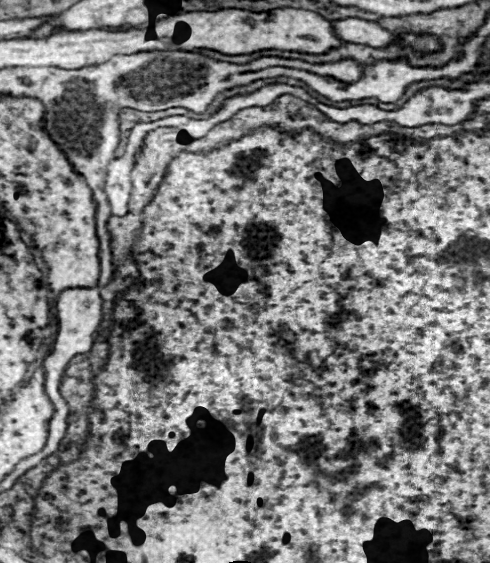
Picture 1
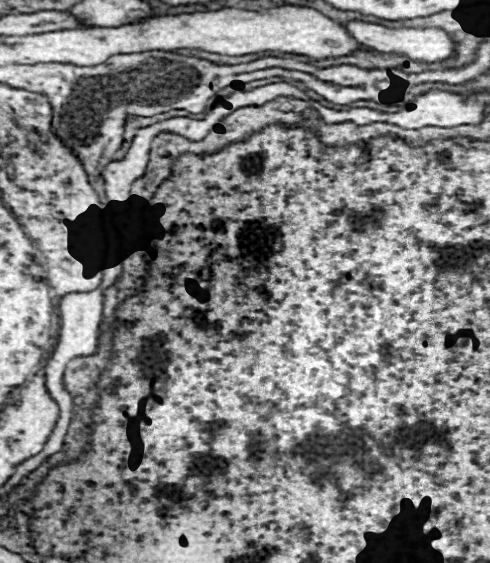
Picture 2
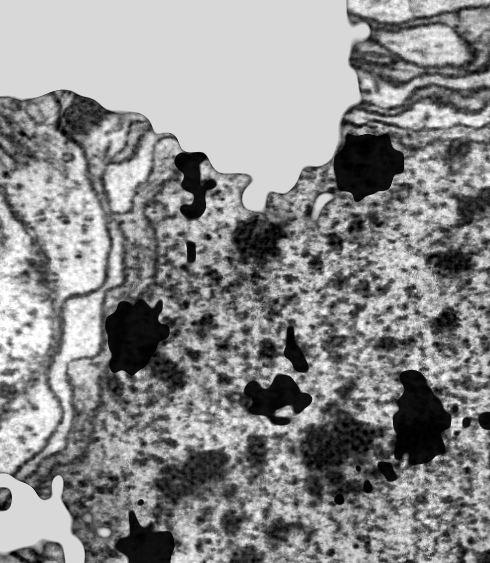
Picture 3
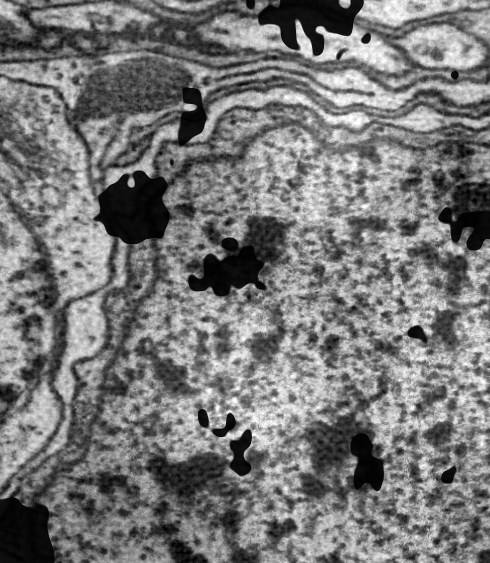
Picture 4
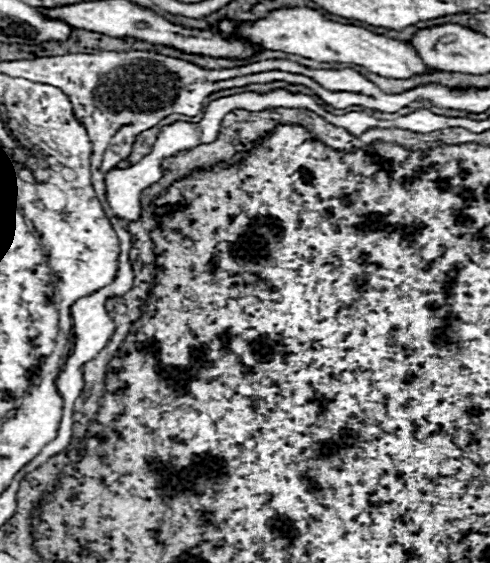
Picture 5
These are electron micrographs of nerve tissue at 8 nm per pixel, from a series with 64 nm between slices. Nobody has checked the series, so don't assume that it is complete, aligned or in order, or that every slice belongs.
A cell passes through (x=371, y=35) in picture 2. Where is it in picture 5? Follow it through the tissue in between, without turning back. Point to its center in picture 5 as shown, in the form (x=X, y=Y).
(x=451, y=48)

